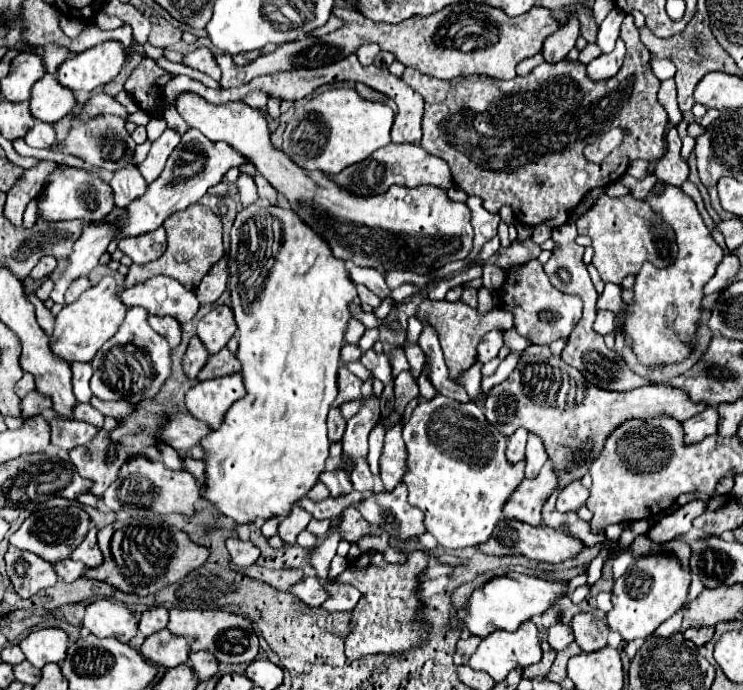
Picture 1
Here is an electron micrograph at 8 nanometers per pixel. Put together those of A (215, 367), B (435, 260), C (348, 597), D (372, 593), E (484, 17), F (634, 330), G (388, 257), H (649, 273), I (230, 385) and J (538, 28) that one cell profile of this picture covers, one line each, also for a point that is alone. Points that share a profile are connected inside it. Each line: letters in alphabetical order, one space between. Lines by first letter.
A
B G
C
D
E J
F H
I

